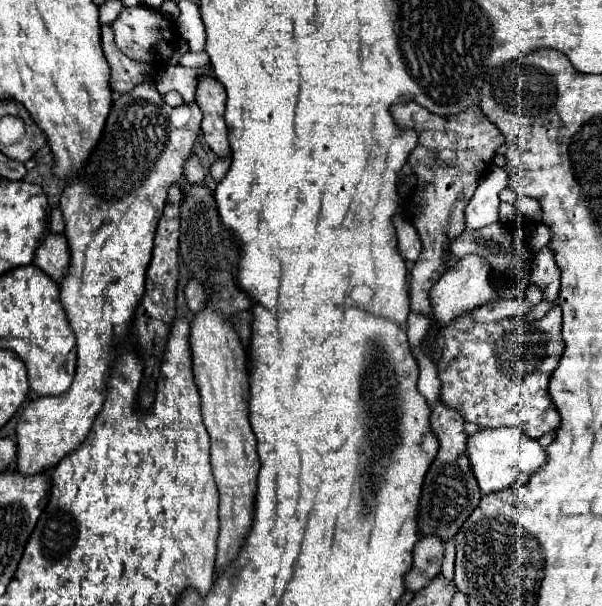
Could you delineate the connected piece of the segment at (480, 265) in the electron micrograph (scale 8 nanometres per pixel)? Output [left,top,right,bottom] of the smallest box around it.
[430,254,498,326]

